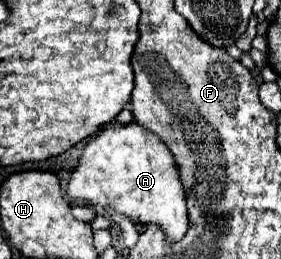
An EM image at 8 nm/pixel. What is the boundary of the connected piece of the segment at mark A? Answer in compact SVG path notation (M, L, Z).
M138 123L124 127L102 127L94 137L72 173L68 183L68 197L106 211L118 211L132 223L156 223L168 243L180 241L188 231L188 213L184 187L178 177L178 165L168 153L168 147Z

